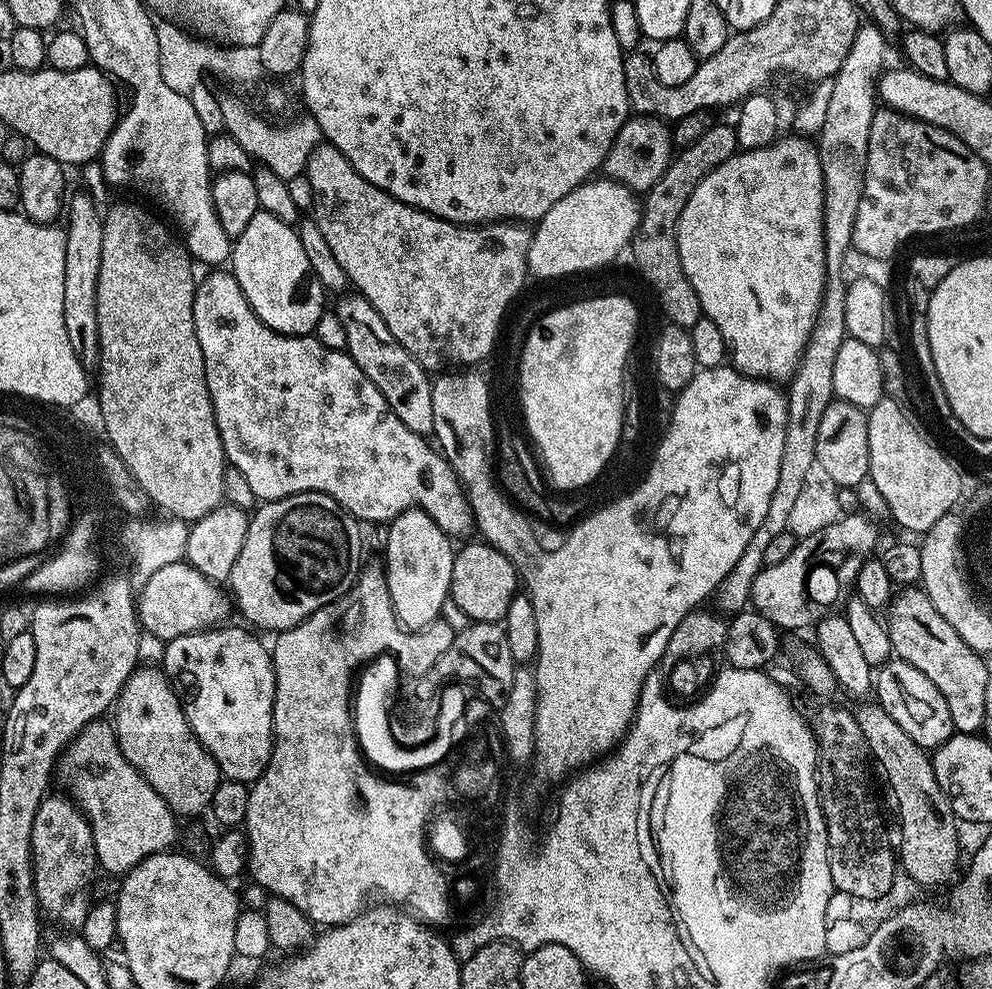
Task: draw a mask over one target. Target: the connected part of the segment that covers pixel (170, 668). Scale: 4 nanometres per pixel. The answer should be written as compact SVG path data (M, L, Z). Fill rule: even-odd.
M213 626L204 629L203 632L191 632L185 636L179 636L167 641L163 645L162 671L172 682L172 687L176 689L181 704L184 706L184 716L188 719L188 724L192 727L193 734L200 739L200 745L204 747L214 758L214 762L220 768L220 775L226 780L242 780L254 782L268 764L268 759L272 753L272 707L274 706L274 694L276 693L276 675L272 669L272 657L267 647L263 648L247 627L244 628L224 628L228 626Z

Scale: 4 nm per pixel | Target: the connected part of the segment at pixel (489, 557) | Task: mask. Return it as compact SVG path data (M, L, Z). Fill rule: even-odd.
M483 542L468 544L464 549L459 549L454 558L451 603L461 608L469 621L503 621L507 608L518 595L516 575L518 576L518 569L510 557L499 552L497 548L493 548L491 544Z

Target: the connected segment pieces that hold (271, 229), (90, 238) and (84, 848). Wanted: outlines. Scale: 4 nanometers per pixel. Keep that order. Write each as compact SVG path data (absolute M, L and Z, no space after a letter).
M256 212L250 218L250 226L235 237L230 271L263 324L284 336L315 333L318 318L326 311L326 291L317 279L310 278L312 268L293 225L280 221L272 213Z
M80 192L76 197L69 199L66 204L66 220L64 228L66 234L66 278L62 286L62 310L66 318L66 338L70 338L70 346L74 346L74 354L85 369L92 370L97 367L100 359L100 343L98 342L98 320L96 318L96 291L98 290L98 270L102 270L102 234L104 233L104 218L101 209L96 209L96 204Z
M45 795L38 806L38 814L34 814L34 826L30 834L32 847L32 873L34 874L34 894L40 907L39 913L45 921L57 920L60 924L83 924L88 916L90 901L88 901L88 883L92 880L92 871L97 871L96 847L92 837L92 825L84 817L84 813L76 807L67 795Z

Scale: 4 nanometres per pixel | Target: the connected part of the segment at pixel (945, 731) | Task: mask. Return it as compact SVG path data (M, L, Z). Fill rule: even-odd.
M893 658L888 663L879 665L874 676L874 696L886 713L894 718L898 726L902 726L903 730L906 730L906 734L925 750L941 748L954 735L950 706L946 706L946 698L942 694L942 690L938 690L938 686L934 686L934 682L930 682L930 678L926 678L926 674L922 674L922 670L914 670L914 666L910 666L902 659Z

